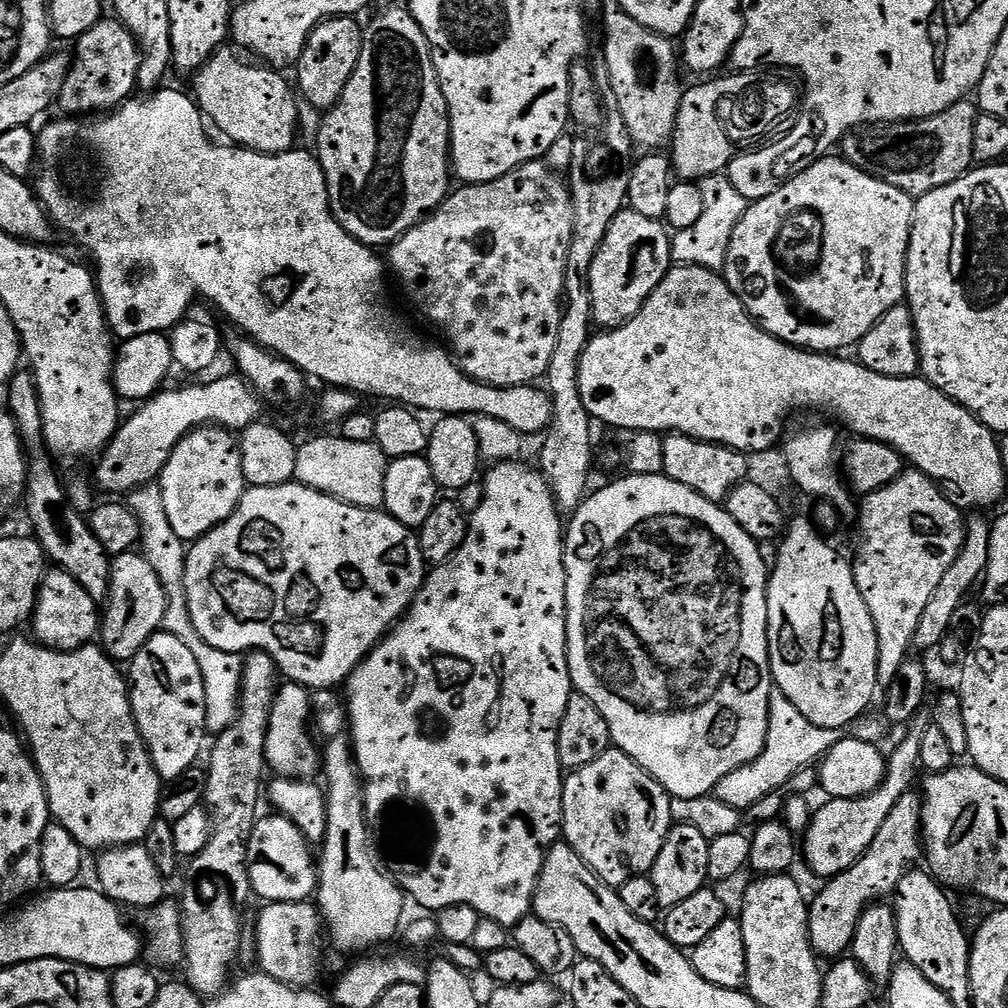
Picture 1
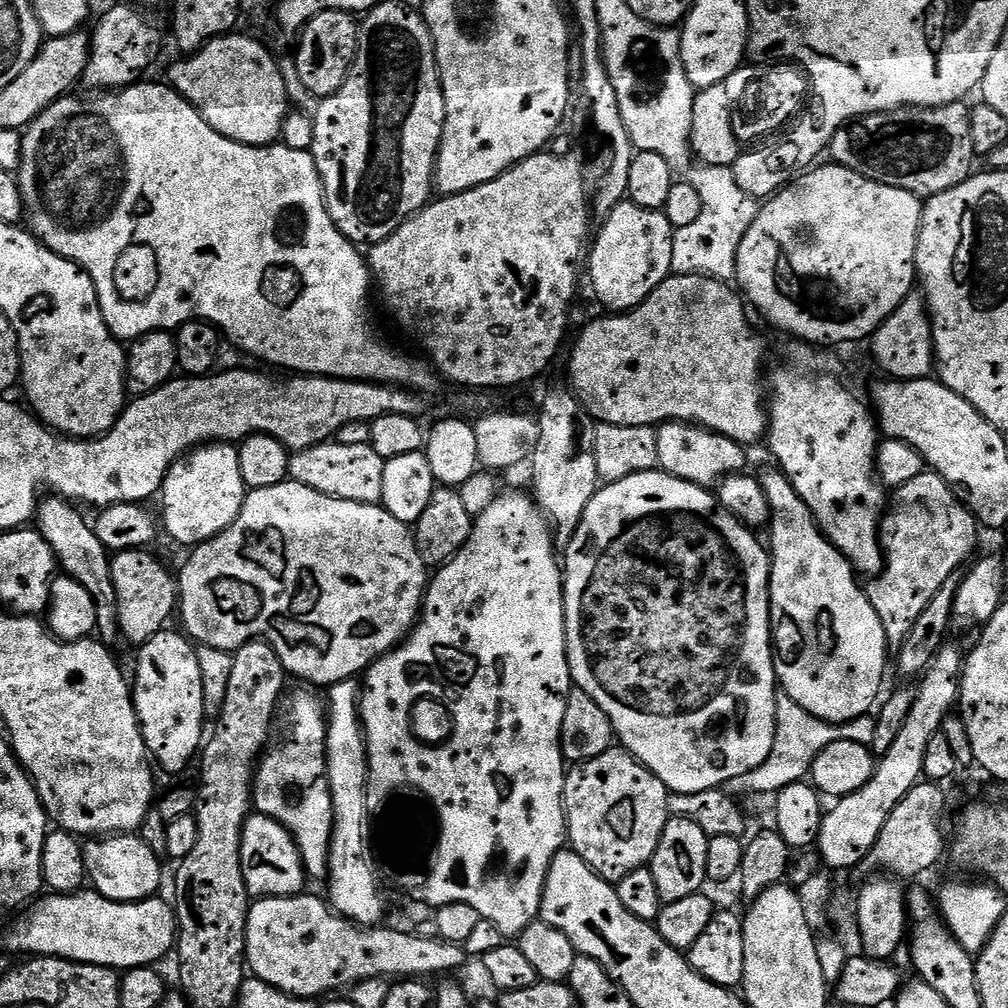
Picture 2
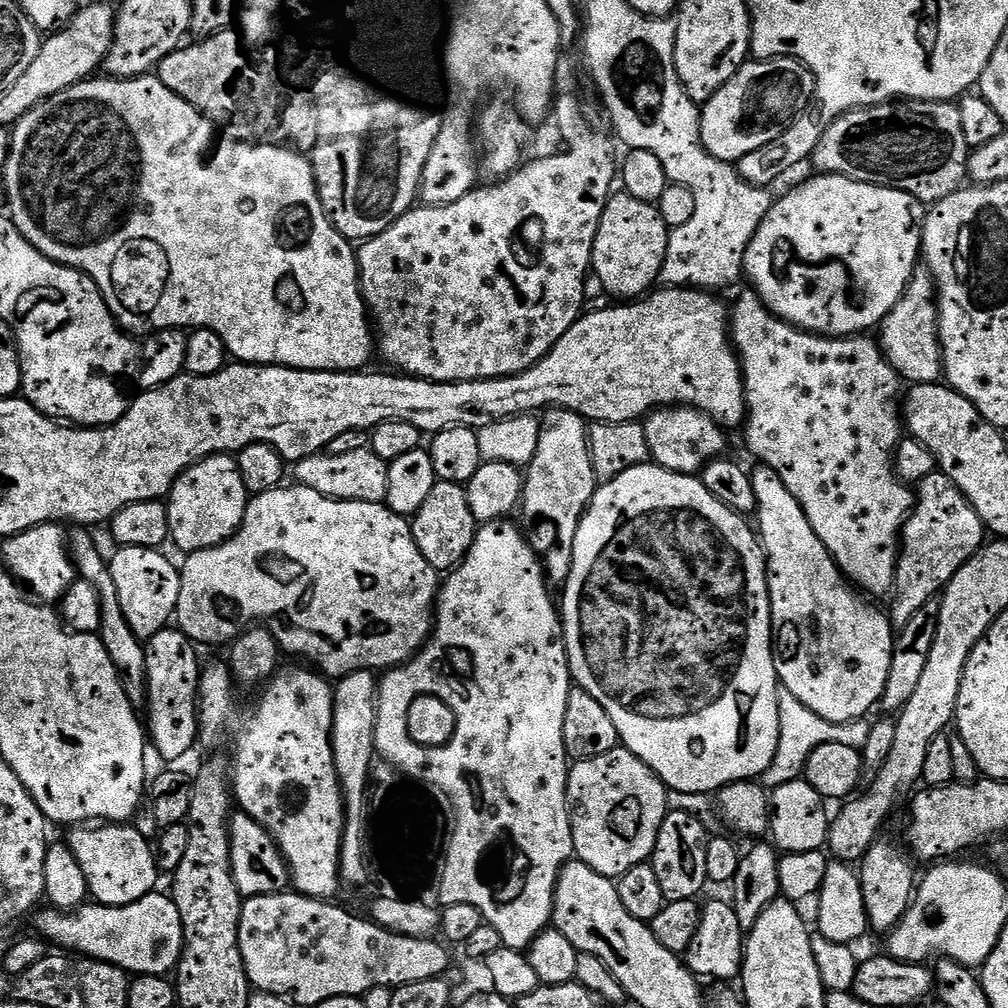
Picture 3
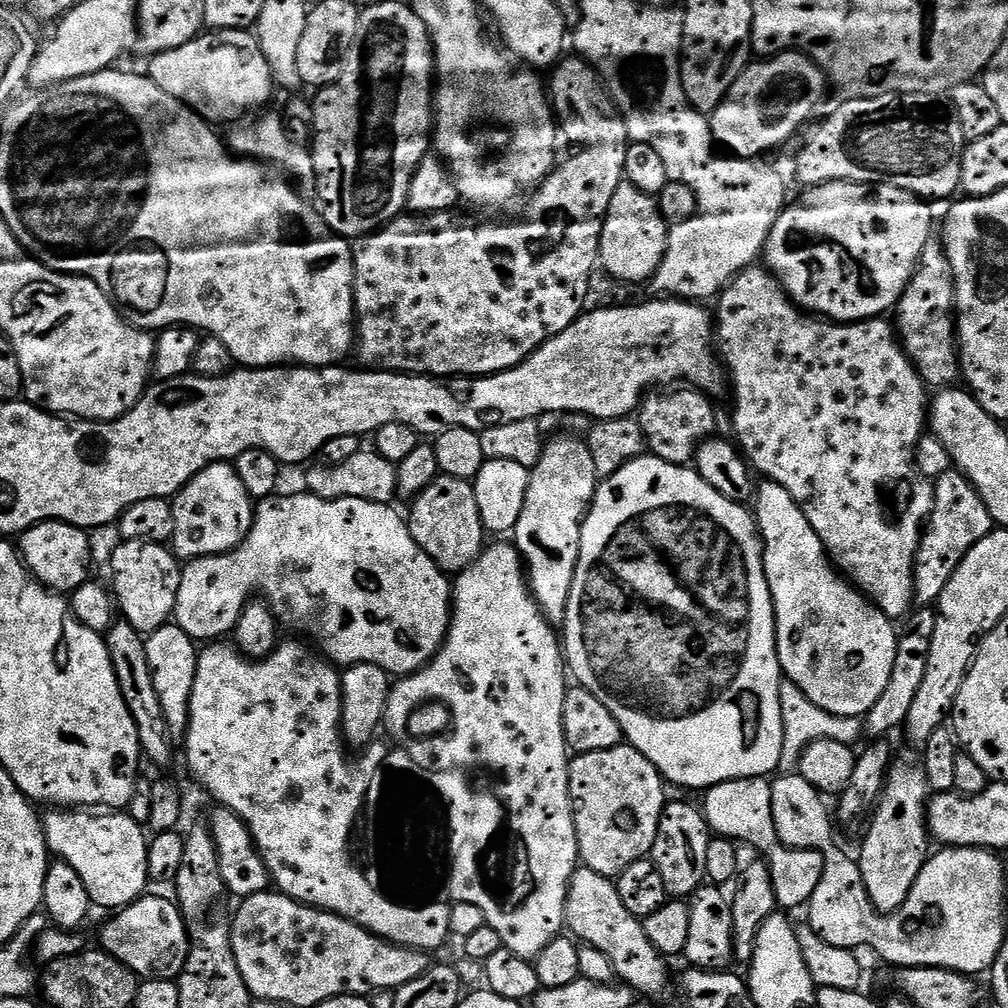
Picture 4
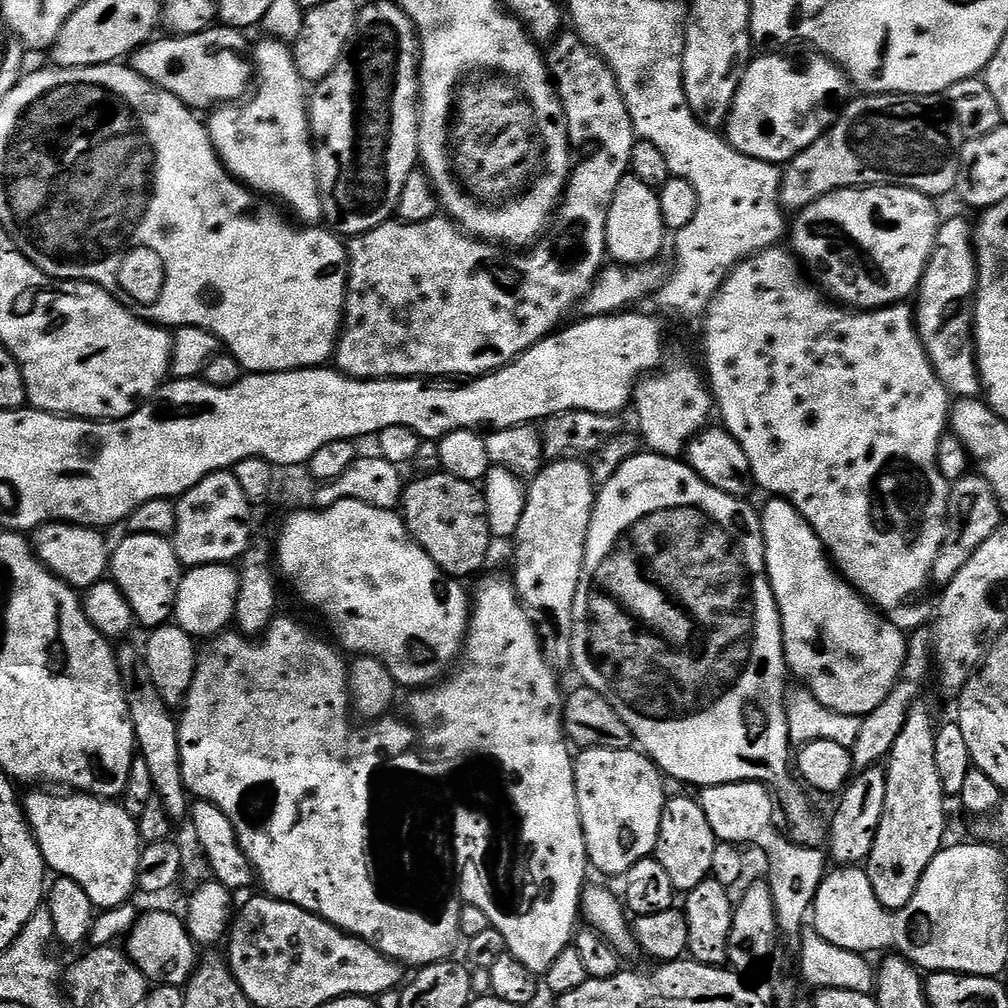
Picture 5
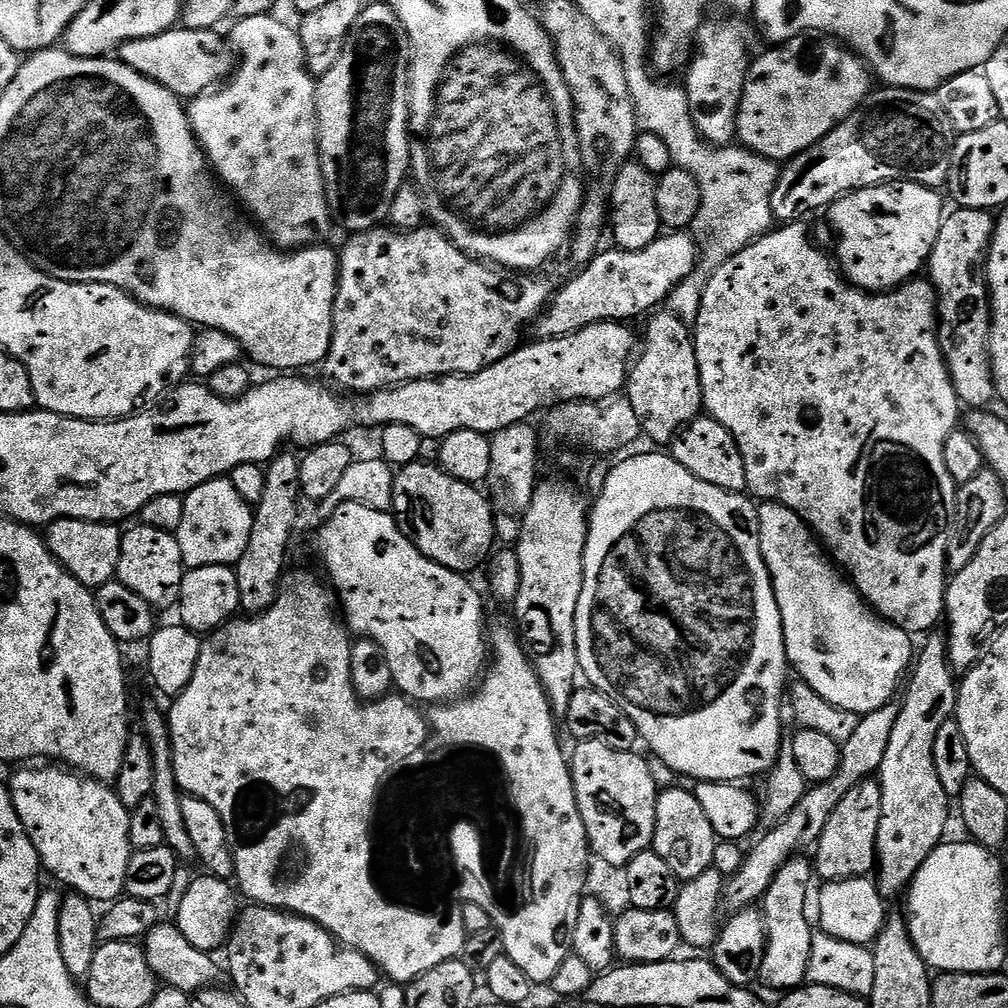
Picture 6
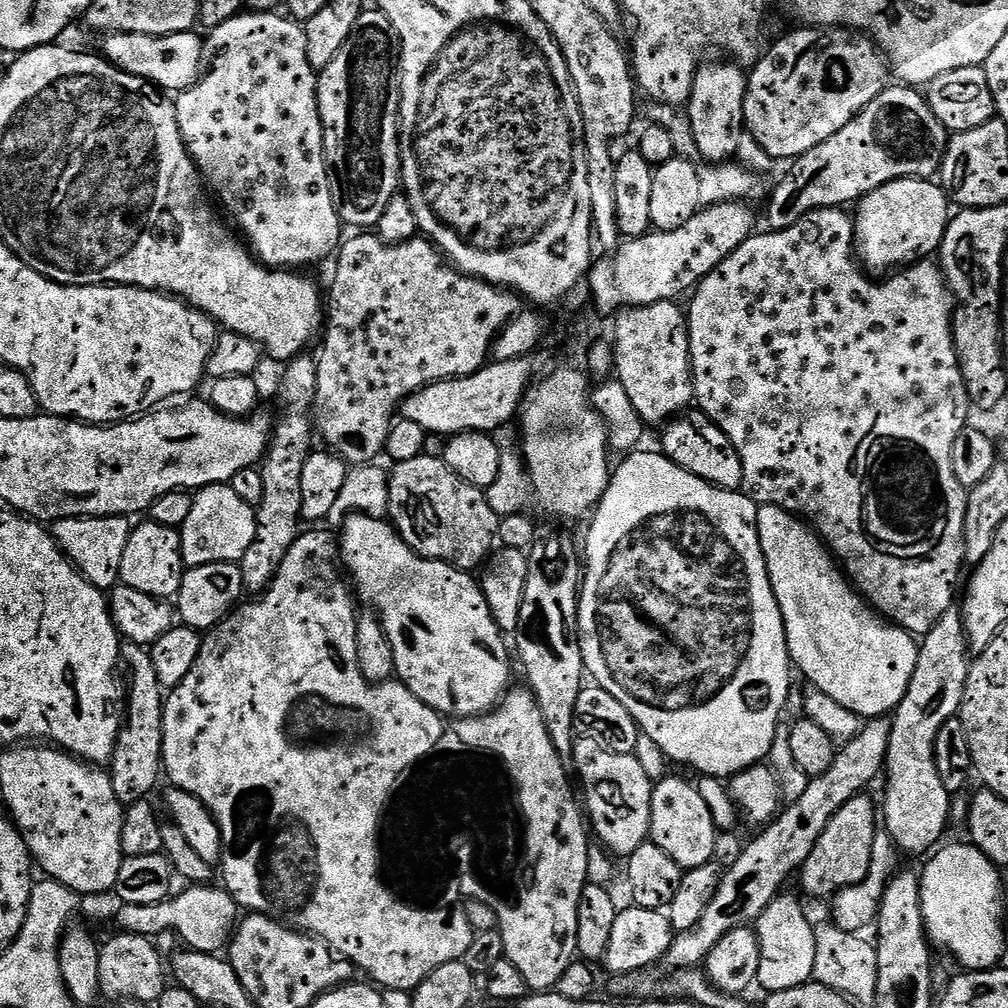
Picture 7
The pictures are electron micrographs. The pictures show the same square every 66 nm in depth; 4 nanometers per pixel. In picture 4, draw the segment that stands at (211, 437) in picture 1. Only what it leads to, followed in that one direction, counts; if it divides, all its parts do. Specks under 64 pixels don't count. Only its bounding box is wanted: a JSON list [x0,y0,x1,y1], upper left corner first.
[170,463,254,561]

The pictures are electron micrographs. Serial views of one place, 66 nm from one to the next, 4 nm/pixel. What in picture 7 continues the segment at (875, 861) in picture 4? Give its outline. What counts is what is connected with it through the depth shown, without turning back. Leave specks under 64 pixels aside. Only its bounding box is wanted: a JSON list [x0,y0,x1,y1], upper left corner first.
[882,606,970,856]

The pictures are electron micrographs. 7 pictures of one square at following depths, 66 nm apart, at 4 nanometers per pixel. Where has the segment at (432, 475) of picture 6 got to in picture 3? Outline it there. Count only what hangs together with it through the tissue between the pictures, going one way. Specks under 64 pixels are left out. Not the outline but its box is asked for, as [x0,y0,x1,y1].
[410,480,478,574]

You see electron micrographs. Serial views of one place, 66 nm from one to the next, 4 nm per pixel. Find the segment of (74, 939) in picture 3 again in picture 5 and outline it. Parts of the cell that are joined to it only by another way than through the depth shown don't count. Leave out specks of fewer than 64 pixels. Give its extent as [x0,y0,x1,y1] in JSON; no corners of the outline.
[126,912,198,985]

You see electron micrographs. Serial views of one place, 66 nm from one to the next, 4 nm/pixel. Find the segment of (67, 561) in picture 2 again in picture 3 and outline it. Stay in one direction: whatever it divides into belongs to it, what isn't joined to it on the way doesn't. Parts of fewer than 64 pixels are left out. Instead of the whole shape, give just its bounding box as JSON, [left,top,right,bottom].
[70,526,148,706]

